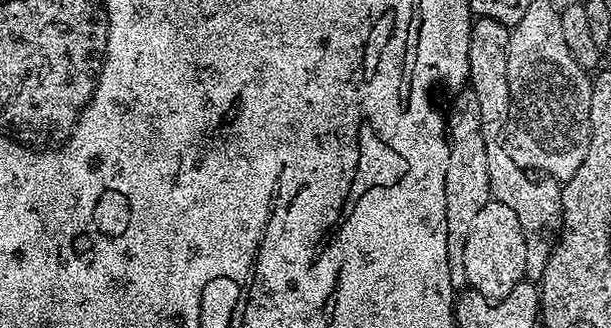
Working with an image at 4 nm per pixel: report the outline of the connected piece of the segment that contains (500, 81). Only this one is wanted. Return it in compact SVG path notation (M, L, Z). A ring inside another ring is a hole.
M479 17L472 24L469 39L469 89L475 94L475 102L481 111L481 135L485 139L485 151L489 163L489 183L491 196L513 209L524 232L526 276L531 279L542 278L551 251L557 244L557 234L563 223L563 194L560 182L554 179L536 179L529 175L513 159L508 157L501 134L511 110L509 91L509 39L511 29L488 17ZM532 177L532 178L531 178ZM539 180L539 181L534 181Z

